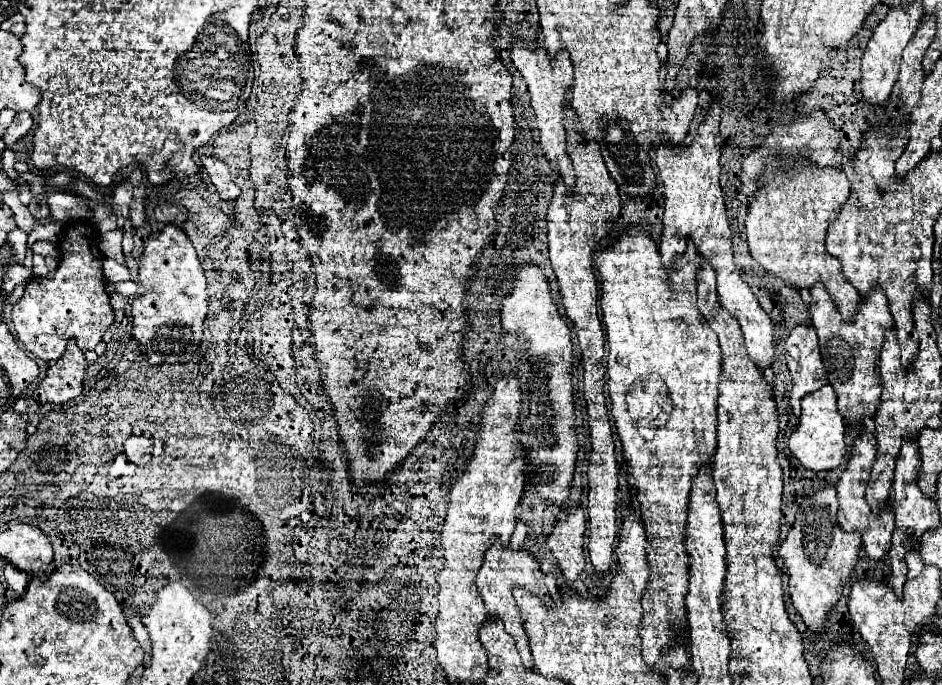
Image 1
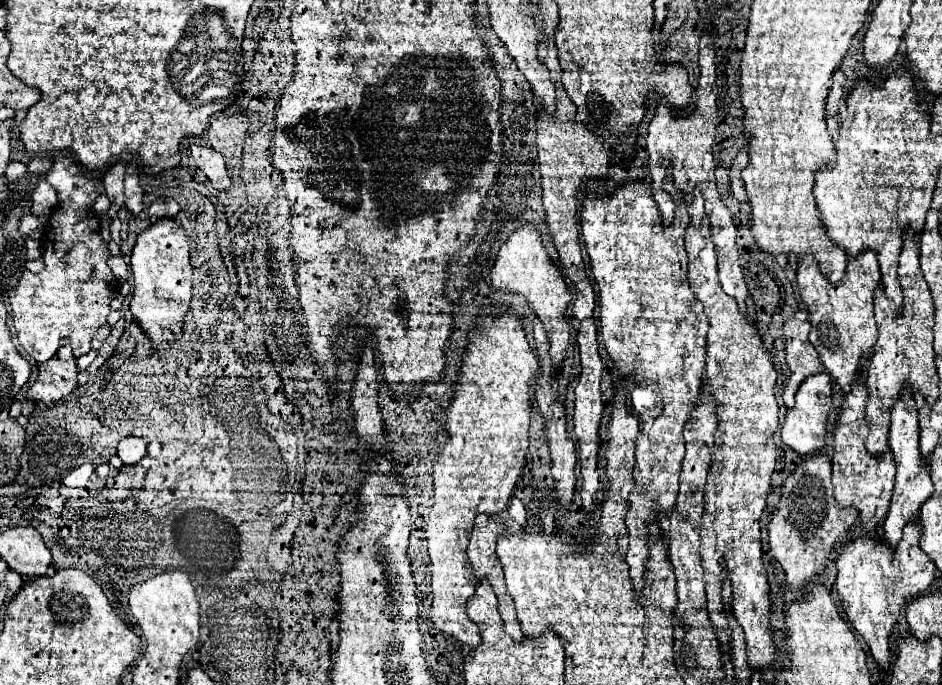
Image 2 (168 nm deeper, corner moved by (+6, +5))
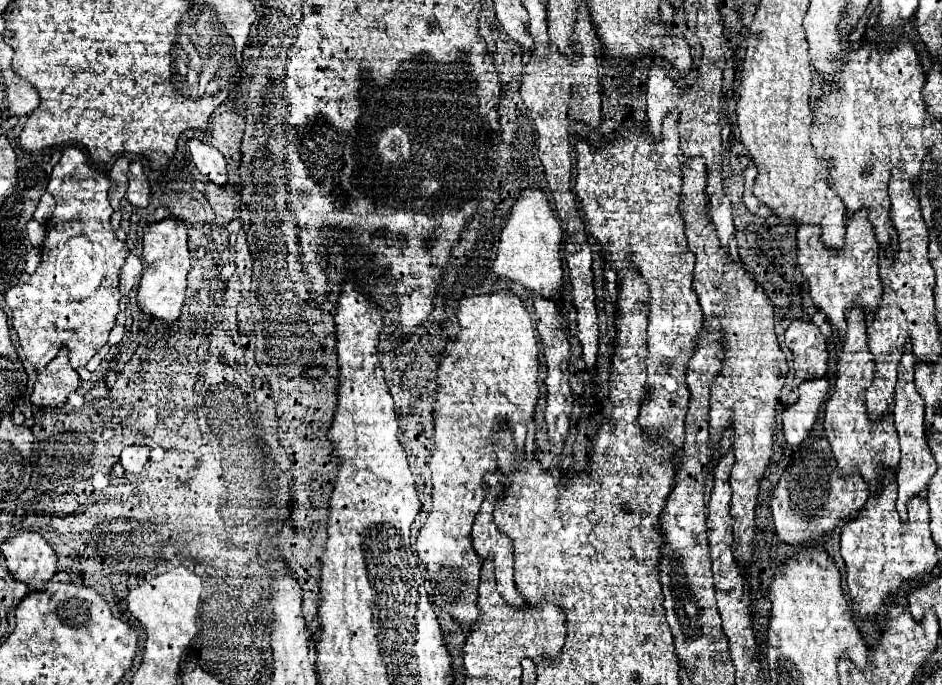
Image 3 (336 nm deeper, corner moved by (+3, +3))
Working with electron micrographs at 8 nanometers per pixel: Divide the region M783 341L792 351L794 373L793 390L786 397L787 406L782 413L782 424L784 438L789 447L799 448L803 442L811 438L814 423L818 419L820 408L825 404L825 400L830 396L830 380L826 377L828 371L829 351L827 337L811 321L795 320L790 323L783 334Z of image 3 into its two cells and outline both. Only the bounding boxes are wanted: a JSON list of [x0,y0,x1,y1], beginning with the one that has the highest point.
[[783,320,829,406],[782,377,830,448]]

